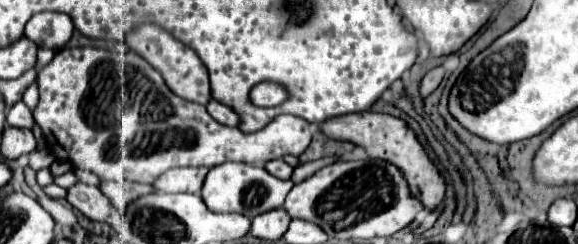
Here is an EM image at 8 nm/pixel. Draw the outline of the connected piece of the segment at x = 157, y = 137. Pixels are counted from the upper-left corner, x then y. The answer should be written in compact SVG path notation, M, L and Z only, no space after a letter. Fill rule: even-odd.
M77 47L77 49L61 49L57 51L55 59L41 69L41 75L39 75L39 103L33 111L33 117L37 121L37 125L41 127L43 135L45 135L45 143L47 143L47 149L57 157L57 159L65 159L69 163L73 163L77 169L85 169L85 171L91 171L95 175L99 175L101 179L125 179L125 181L135 181L135 183L147 183L147 185L153 185L155 183L155 177L159 177L161 173L165 173L167 169L171 167L185 167L185 165L205 165L205 167L215 167L219 163L227 163L227 161L241 161L241 163L267 163L267 161L273 161L273 159L281 159L285 155L295 155L299 157L311 143L311 125L301 119L301 117L295 117L295 115L279 115L275 117L269 125L265 125L263 129L255 131L255 133L241 133L237 127L225 127L221 123L217 123L203 105L197 105L197 103L191 103L191 101L185 101L181 97L177 97L163 81L163 77L147 63L143 61L139 55L135 53L127 53L127 55L119 55L119 53L113 53L113 51L105 51L105 49L95 49L95 47ZM117 99L137 99L137 103L141 103L139 109L139 121L137 121L137 129L133 135L127 135L131 133L129 131L123 131L125 125L119 125L119 107L117 107Z

